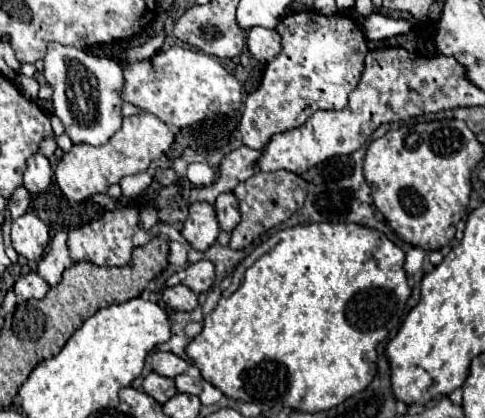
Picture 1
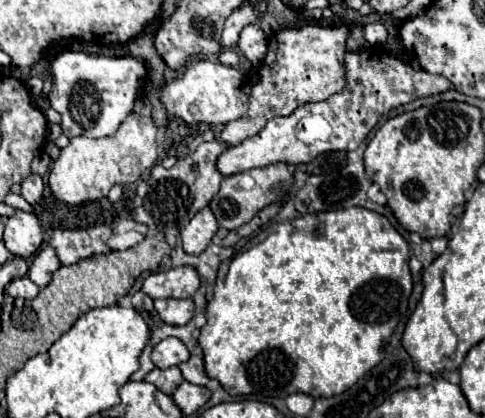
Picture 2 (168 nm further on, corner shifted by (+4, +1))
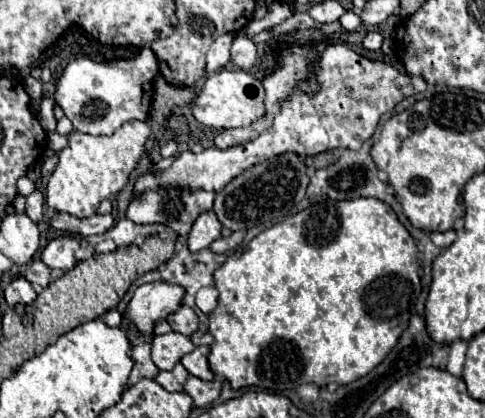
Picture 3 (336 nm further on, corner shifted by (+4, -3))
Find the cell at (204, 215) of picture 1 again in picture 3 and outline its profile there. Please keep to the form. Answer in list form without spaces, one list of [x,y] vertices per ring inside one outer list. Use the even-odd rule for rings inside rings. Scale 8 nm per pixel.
[[[212,210],[200,214],[200,218],[192,224],[192,230],[188,234],[188,250],[190,252],[200,252],[208,248],[214,240],[220,238],[222,224],[218,222],[216,214]]]

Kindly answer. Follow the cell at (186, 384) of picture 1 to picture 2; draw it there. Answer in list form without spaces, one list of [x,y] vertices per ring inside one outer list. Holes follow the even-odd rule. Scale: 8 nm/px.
[[[200,352],[192,354],[188,362],[182,362],[180,364],[180,370],[182,370],[182,376],[192,382],[192,384],[198,384],[198,386],[206,386],[208,384],[208,376],[206,376],[206,370],[204,370],[204,358]]]

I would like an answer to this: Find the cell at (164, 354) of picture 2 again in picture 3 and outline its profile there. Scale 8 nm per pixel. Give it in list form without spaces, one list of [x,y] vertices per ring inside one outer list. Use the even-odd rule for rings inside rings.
[[[170,332],[162,336],[154,336],[152,340],[152,360],[160,370],[172,370],[182,356],[190,354],[194,350],[194,344],[188,336]]]

